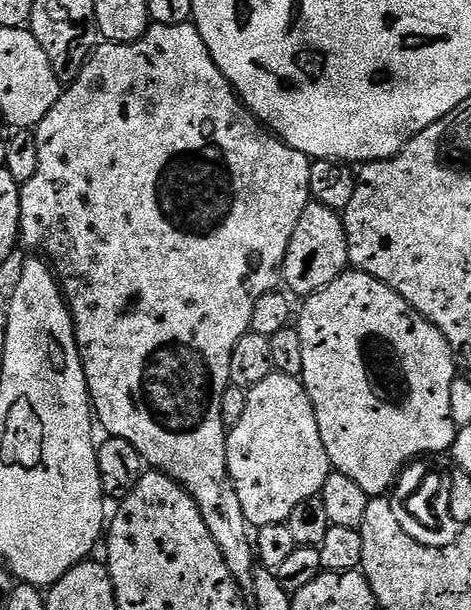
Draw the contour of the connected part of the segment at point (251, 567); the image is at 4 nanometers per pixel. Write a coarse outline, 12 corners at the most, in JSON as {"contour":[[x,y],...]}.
{"contour":[[194,22],[100,42],[19,238],[94,418],[257,570],[221,401],[312,160]]}

